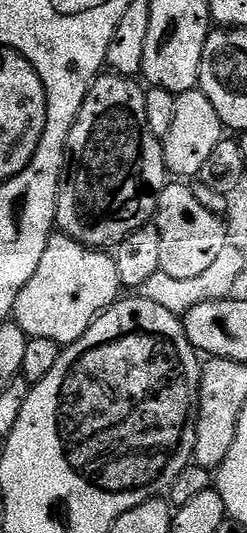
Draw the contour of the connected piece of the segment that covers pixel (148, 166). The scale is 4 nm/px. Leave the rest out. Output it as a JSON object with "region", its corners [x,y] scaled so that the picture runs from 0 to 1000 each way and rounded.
{"region":[[[466,139],[393,143],[275,253],[267,328],[227,366],[227,428],[356,465],[466,467],[514,443],[619,418],[640,371],[688,341],[688,325],[664,310],[660,268],[591,236],[587,167],[551,156],[547,148]]]}

